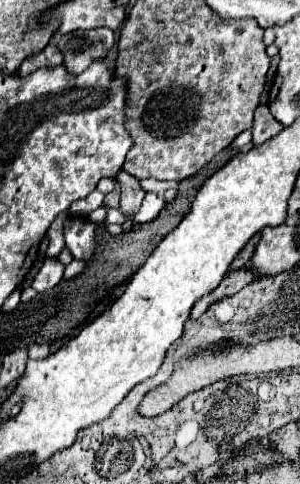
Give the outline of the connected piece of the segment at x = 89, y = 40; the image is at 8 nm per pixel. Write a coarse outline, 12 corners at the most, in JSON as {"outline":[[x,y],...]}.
{"outline":[[112,29],[58,37],[70,73],[82,73],[114,45]]}

